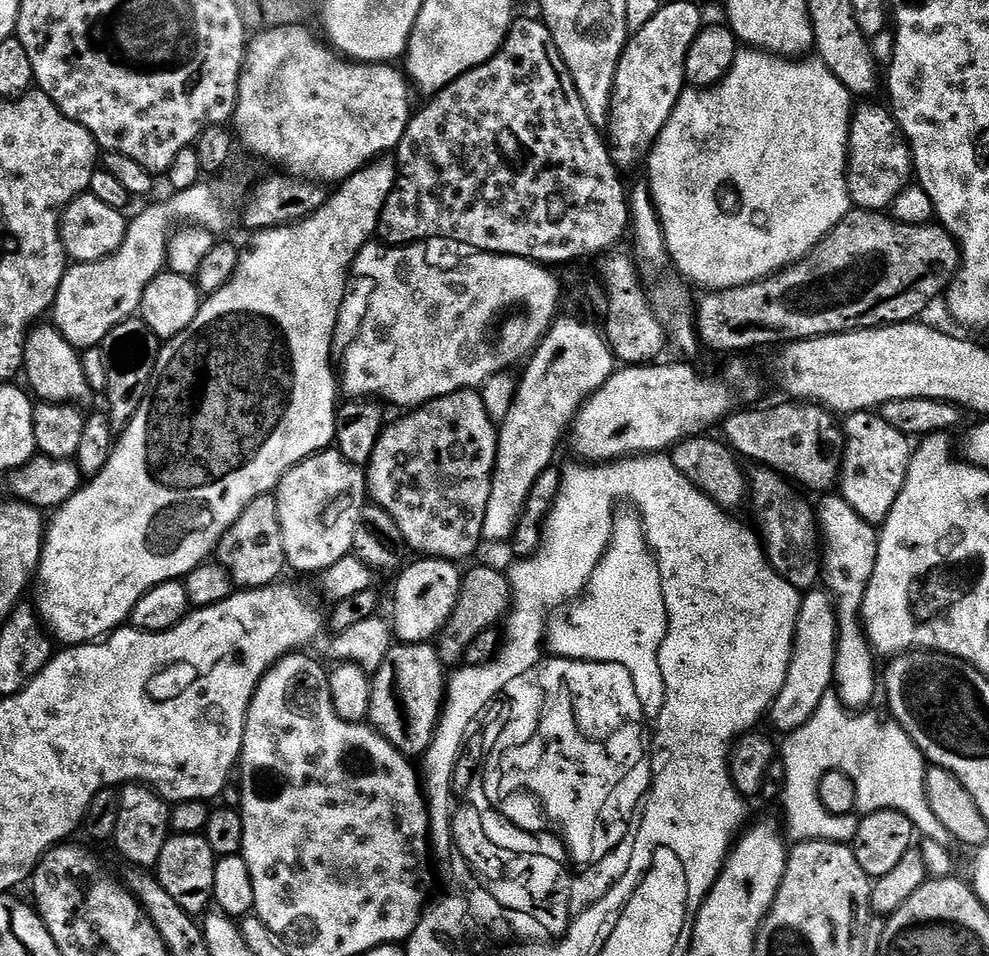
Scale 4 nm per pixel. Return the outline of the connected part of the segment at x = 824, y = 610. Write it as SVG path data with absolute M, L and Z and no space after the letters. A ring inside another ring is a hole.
M813 590L804 596L803 602L798 606L795 619L795 634L792 639L790 667L787 670L786 680L782 690L776 695L775 701L768 711L768 720L784 736L791 735L800 729L815 714L818 706L825 701L828 686L834 682L834 623L835 615L829 595L822 590Z

